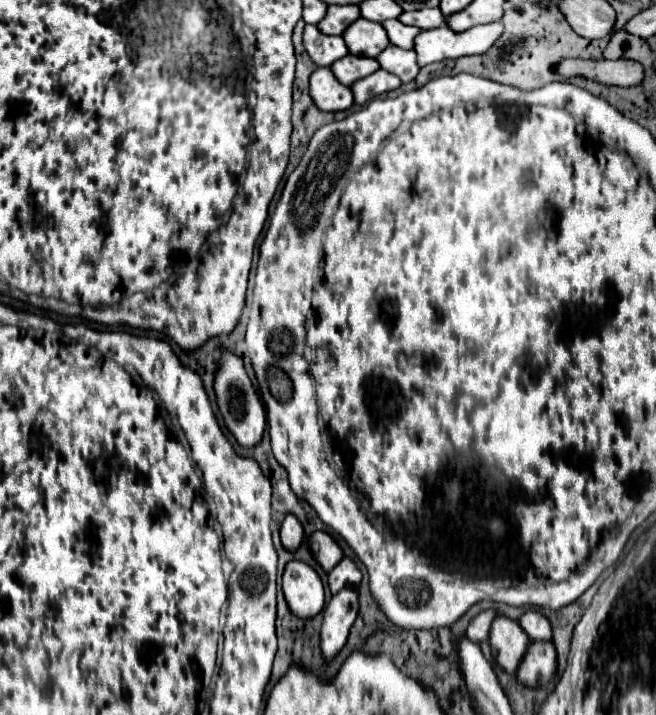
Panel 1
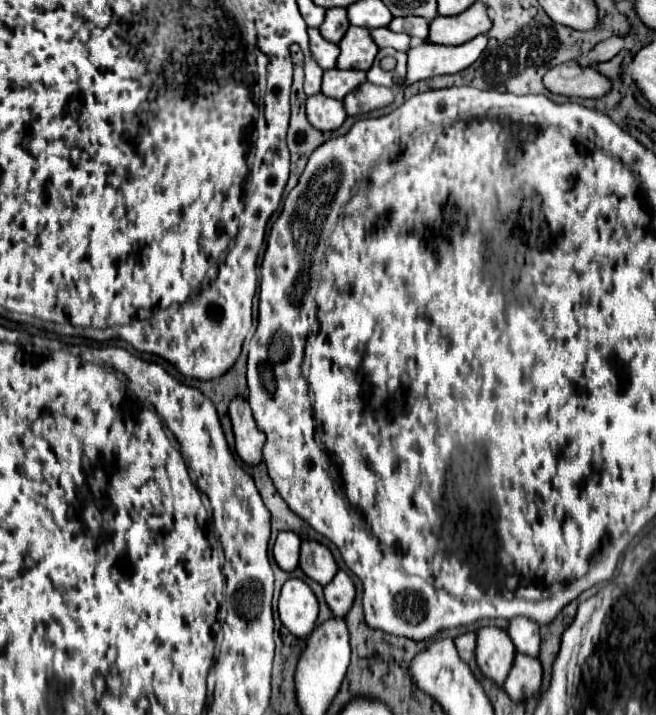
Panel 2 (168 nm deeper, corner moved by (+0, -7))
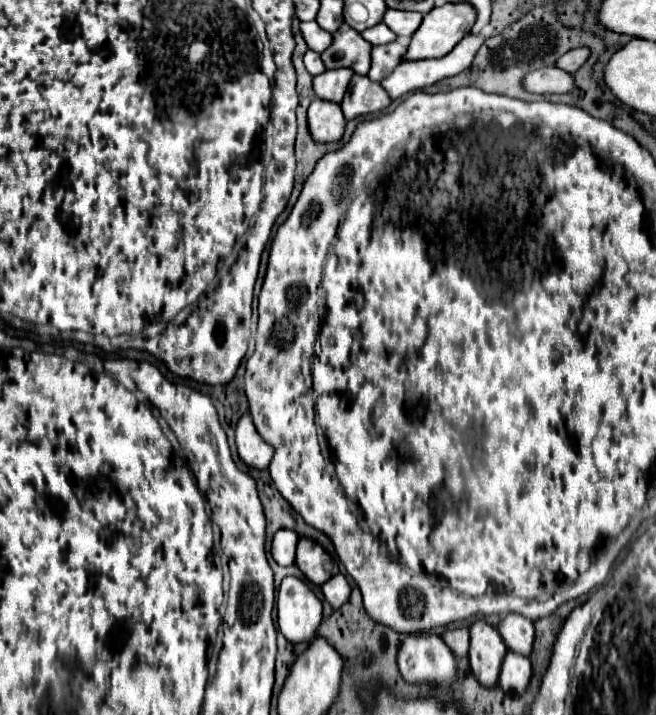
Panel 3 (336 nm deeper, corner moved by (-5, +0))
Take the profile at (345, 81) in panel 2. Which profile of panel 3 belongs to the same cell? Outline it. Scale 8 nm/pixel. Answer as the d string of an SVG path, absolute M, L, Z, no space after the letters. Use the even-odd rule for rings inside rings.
M338 68L338 70L326 70L320 76L314 78L314 94L320 100L328 100L328 102L342 102L342 96L346 94L350 76L354 72L350 72L348 68Z

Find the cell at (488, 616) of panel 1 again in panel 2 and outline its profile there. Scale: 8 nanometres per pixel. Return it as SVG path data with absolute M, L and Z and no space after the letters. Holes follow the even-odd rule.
M469 631L469 633L463 633L461 637L455 639L457 643L457 649L459 649L459 655L461 659L465 659L467 663L475 657L475 647L477 647L477 633Z

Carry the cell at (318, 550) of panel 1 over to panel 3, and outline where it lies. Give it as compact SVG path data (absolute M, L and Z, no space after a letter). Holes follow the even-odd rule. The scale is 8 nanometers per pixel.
M306 538L298 540L296 566L316 586L322 586L326 580L338 574L336 562L324 552L324 548L314 544L314 540L306 540Z

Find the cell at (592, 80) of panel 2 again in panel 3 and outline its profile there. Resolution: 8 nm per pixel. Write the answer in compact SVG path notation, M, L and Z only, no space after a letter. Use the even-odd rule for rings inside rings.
M548 66L536 72L528 72L522 80L522 86L530 94L566 94L574 88L574 78L560 68Z

